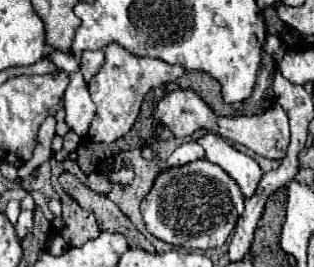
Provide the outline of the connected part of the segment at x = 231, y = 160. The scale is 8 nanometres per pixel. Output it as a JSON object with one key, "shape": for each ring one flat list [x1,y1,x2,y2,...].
{"shape":[[206,134,198,138,198,144,202,144,202,148,206,150,206,160,222,166,236,180,246,198,256,192,258,182,262,178,262,170,256,160,234,150,230,142,218,134]]}

